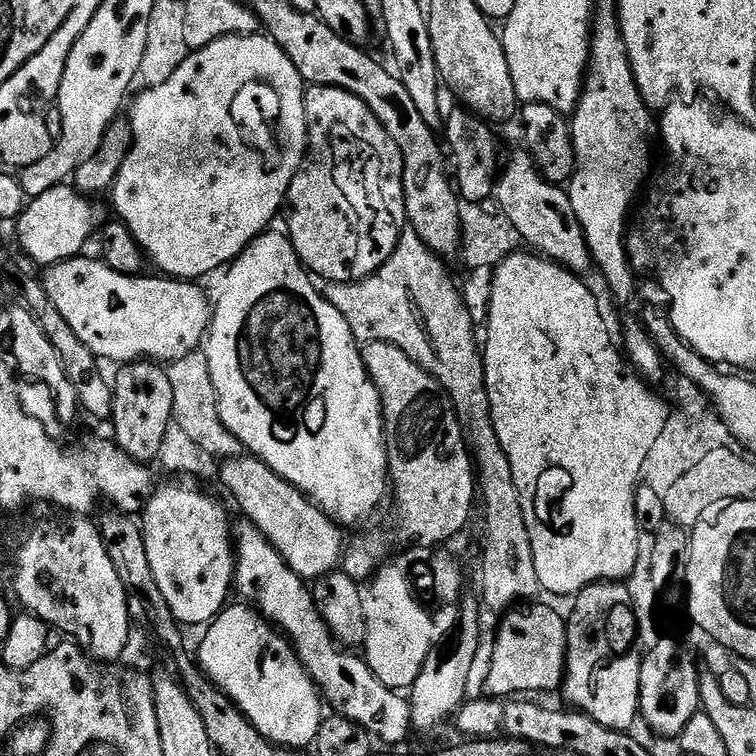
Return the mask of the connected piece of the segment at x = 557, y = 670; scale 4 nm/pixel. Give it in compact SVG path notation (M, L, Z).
M524 602L519 606L513 607L511 610L503 613L502 619L504 621L500 624L500 629L496 632L496 641L492 644L492 661L488 664L488 673L484 676L484 688L489 697L492 698L512 698L517 694L524 694L520 692L548 692L551 688L559 689L564 682L564 674L566 671L566 657L568 655L568 626L565 617L559 616L554 609L548 604L536 604L540 602Z

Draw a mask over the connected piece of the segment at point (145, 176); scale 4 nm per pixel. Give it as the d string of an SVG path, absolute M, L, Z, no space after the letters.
M255 34L250 36L226 36L222 37L220 40L212 41L210 45L199 49L198 51L193 51L188 54L183 62L178 66L174 72L167 77L164 81L165 84L160 84L157 88L152 88L149 92L144 92L136 100L136 108L140 113L136 116L136 132L134 128L134 139L132 142L132 149L128 151L128 157L122 162L120 167L120 172L116 176L116 182L112 185L110 189L110 197L112 196L112 204L116 207L116 212L119 219L128 228L130 234L134 236L136 241L140 244L140 249L144 251L145 257L149 261L152 260L161 268L159 271L163 273L165 277L168 278L179 278L182 280L187 280L189 282L199 281L201 278L199 276L208 276L211 272L216 272L220 267L231 265L232 261L252 243L253 240L258 236L263 236L266 229L269 227L268 224L276 215L281 215L282 209L286 204L286 197L288 195L288 187L293 178L295 178L296 173L302 167L305 159L306 153L309 151L309 117L307 114L307 106L305 104L305 91L306 91L306 81L301 78L298 74L298 70L294 66L294 62L290 62L290 58L283 52L283 50L278 47L276 41L272 39L271 36L267 34Z

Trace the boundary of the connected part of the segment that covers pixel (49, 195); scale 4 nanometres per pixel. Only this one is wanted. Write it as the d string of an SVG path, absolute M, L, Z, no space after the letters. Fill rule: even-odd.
M71 185L52 187L45 194L33 197L16 221L18 242L27 256L41 268L49 268L64 260L79 257L84 244L97 233L102 219L89 197Z

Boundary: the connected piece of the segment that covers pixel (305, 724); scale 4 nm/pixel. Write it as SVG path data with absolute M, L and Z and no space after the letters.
M244 602L239 603L225 607L224 611L207 625L205 632L208 633L200 640L200 656L198 655L200 671L233 701L265 739L290 749L304 750L307 744L309 747L315 741L320 729L321 693L308 677L308 672L296 657L296 650L291 643L255 608Z

